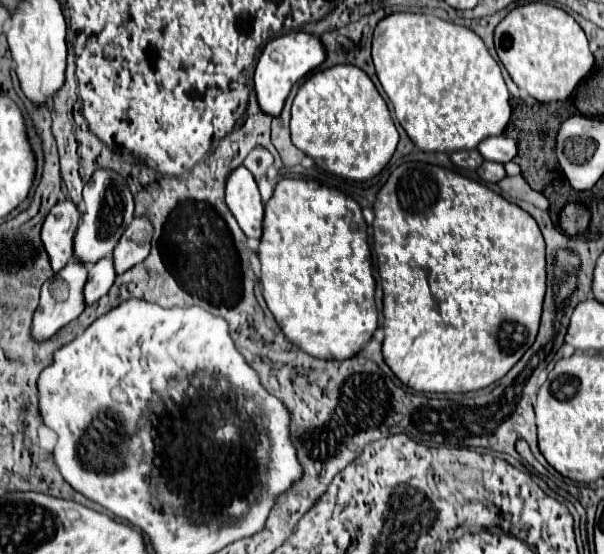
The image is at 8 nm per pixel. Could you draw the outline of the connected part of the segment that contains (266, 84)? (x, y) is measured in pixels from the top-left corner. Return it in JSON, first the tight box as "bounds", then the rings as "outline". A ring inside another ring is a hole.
{"bounds":[253,32,325,118],"outline":[[[291,32],[291,34],[285,34],[285,36],[271,40],[263,48],[259,62],[255,66],[255,76],[253,76],[257,102],[259,102],[261,112],[269,114],[271,118],[277,118],[285,106],[285,100],[287,100],[293,84],[299,78],[303,78],[307,72],[317,68],[323,60],[325,60],[325,48],[323,48],[321,40],[307,34],[307,32]]]}

